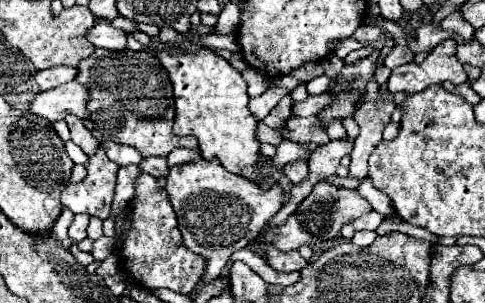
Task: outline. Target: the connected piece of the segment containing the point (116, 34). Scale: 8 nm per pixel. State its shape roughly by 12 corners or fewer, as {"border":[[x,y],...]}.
{"border":[[97,22],[85,38],[105,50],[125,50],[127,34]]}

